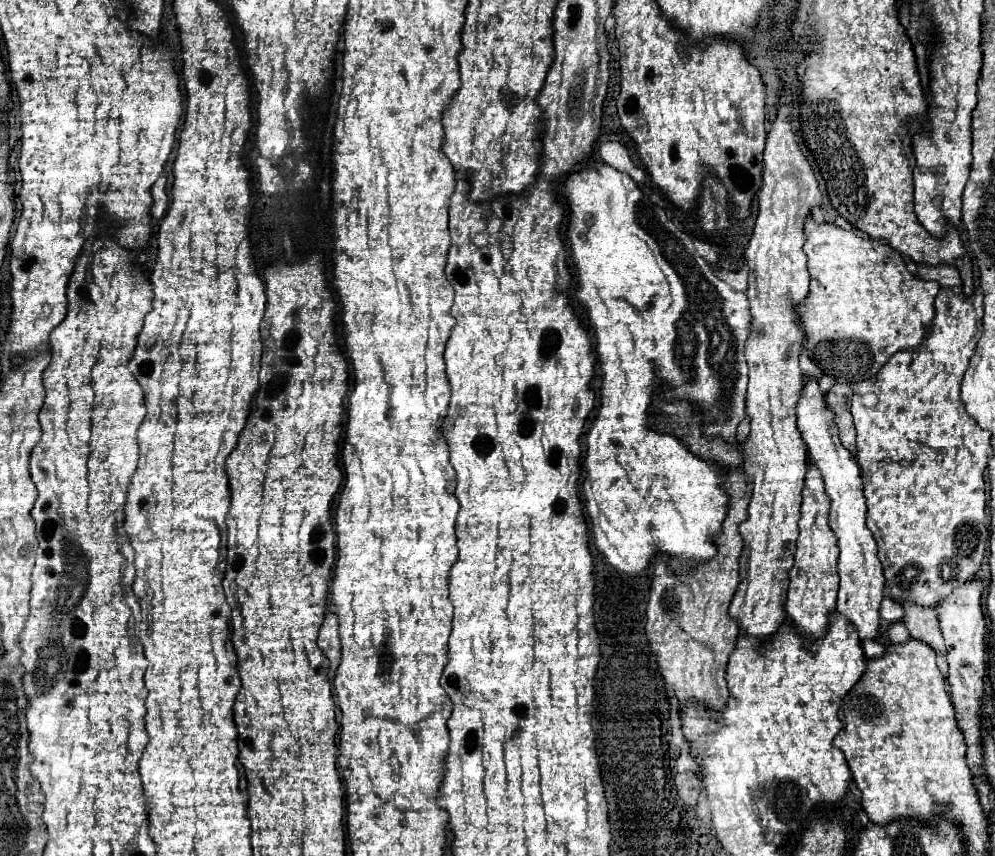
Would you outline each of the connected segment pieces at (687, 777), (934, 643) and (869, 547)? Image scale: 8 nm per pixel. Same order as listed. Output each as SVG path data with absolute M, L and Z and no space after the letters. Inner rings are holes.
M682 772L682 774L674 776L674 784L676 784L678 796L688 806L694 806L698 796L700 796L700 792L702 792L702 780L694 772Z
M904 604L904 624L914 640L928 644L938 654L946 656L942 630L938 628L938 618L932 608L920 608L916 604Z
M808 378L808 382L804 384L796 402L796 418L802 440L808 446L810 462L822 472L826 494L830 498L830 528L838 536L840 590L836 610L854 624L862 642L876 640L880 630L880 604L884 598L884 568L876 556L876 540L866 526L866 500L862 494L862 480L856 458L840 442L834 412L830 410L816 378Z

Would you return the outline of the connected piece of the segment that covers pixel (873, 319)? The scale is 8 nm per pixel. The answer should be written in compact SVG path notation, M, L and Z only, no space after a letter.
M808 218L806 220L806 256L808 256L808 272L812 276L810 280L810 292L802 304L802 308L798 308L798 312L802 312L802 326L806 328L806 350L812 358L812 362L828 376L832 376L836 382L860 382L860 380L868 380L872 376L878 374L878 370L890 360L890 356L894 356L896 352L900 350L914 350L918 346L922 346L922 342L926 340L928 336L928 330L930 330L930 324L934 320L934 298L940 290L940 284L938 282L924 282L912 274L908 274L906 270L906 264L902 262L898 250L894 250L892 246L884 244L884 242L878 242L878 240L872 240L872 238L864 238L864 236L858 236L856 232L846 232L842 230L840 226L836 224L818 224L816 220Z

